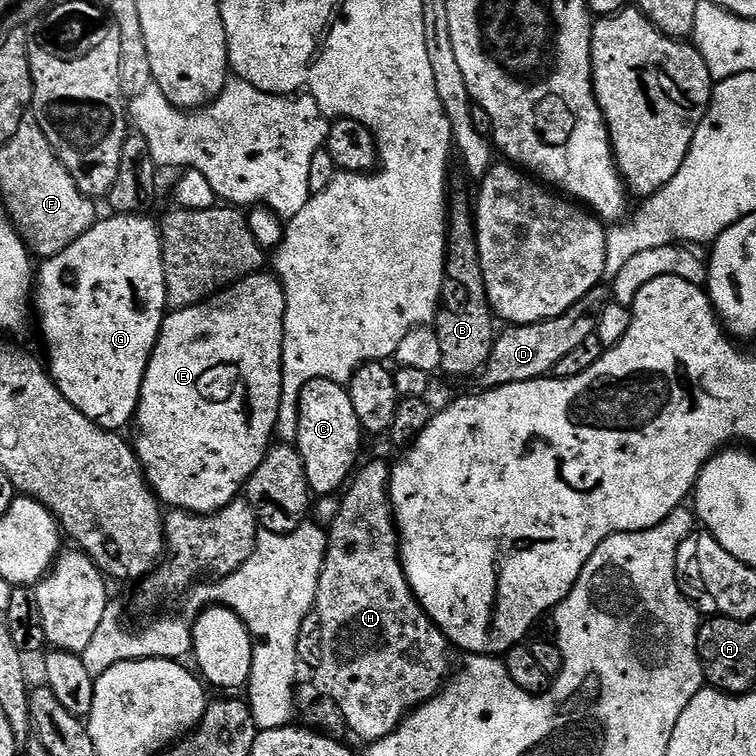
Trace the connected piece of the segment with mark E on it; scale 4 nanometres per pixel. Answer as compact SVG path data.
M261 270L254 276L248 276L240 280L231 288L225 288L223 292L205 300L202 304L195 304L189 308L177 308L169 311L164 318L164 325L156 339L156 345L152 351L152 357L148 363L148 369L142 382L140 401L136 407L134 417L134 429L136 428L136 440L134 447L136 459L144 468L144 474L148 478L148 484L156 493L161 505L172 510L182 512L195 512L198 516L209 516L212 512L221 512L232 500L237 499L245 491L254 470L262 462L262 458L268 453L273 443L272 431L276 428L276 419L280 416L282 405L282 382L284 381L284 319L286 318L286 298L284 288L275 275Z

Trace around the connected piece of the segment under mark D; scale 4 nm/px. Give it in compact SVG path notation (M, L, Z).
M597 286L588 291L566 314L558 318L550 318L537 324L517 324L509 327L508 332L501 331L497 335L490 358L484 363L478 380L484 383L485 389L501 388L514 382L538 380L555 373L558 362L562 362L565 354L571 354L586 338L596 334L596 327L602 318L602 310L610 302L609 289Z

